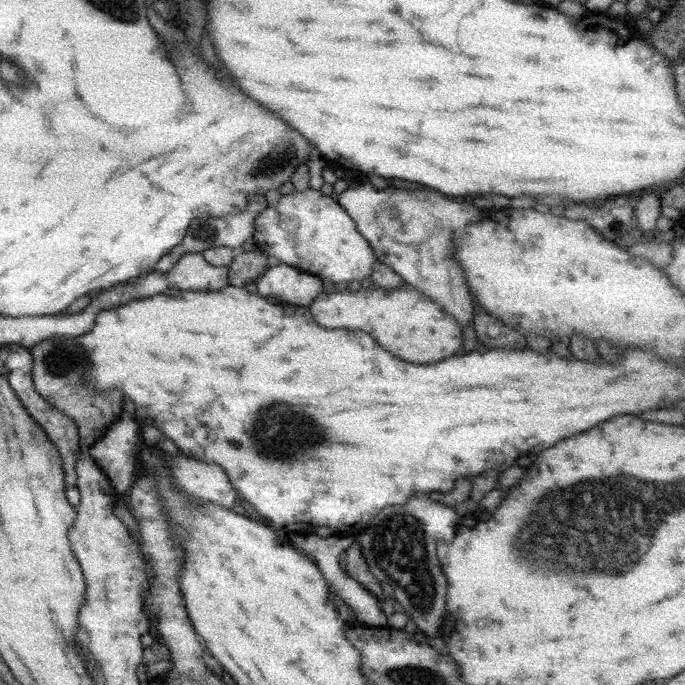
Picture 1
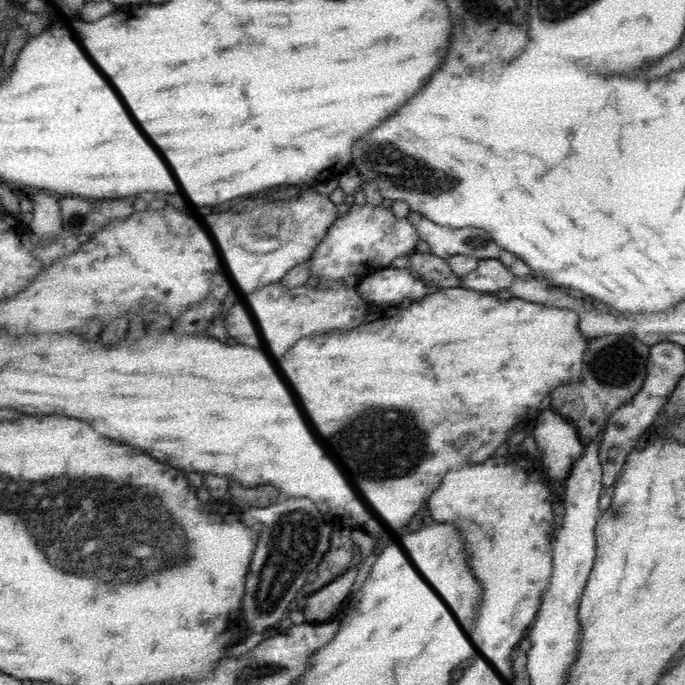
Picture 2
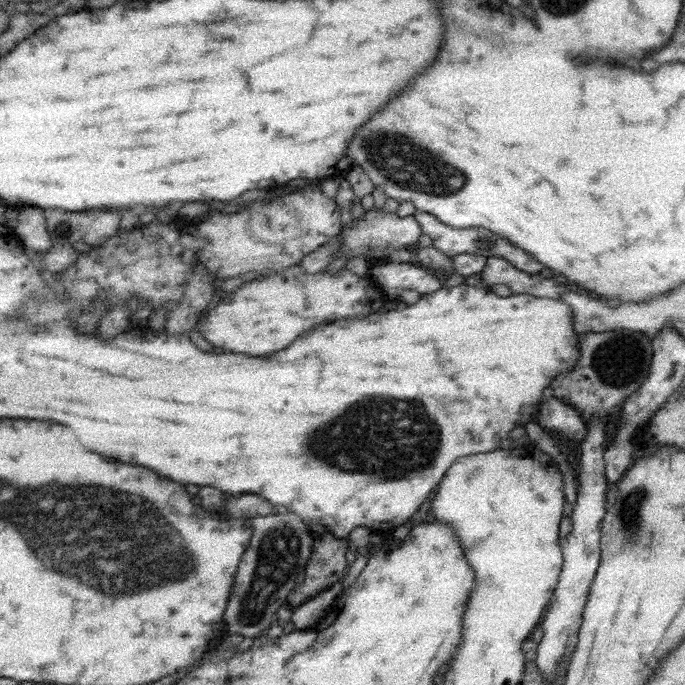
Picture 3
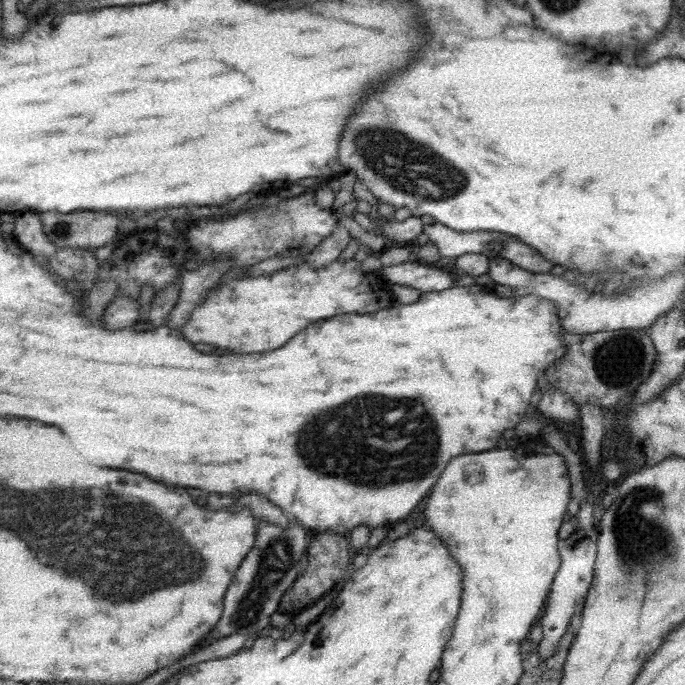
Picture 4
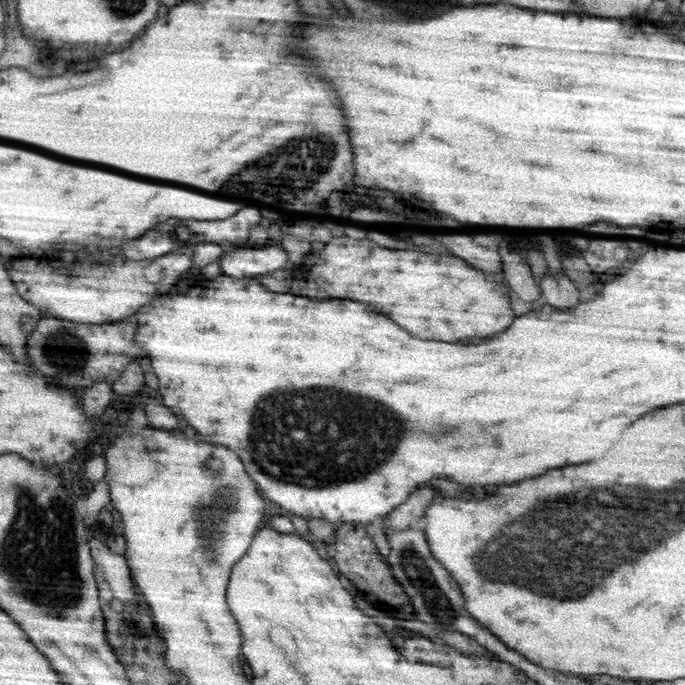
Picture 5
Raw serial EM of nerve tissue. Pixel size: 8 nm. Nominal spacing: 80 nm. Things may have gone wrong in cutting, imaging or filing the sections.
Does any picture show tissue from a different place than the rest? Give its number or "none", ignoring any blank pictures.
none

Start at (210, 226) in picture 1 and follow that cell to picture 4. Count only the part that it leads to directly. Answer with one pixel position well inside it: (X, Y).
(450, 243)

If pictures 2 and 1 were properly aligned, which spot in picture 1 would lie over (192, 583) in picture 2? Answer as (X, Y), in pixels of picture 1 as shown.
(500, 588)

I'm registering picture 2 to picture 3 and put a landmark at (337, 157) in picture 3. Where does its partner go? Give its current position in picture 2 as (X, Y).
(329, 163)

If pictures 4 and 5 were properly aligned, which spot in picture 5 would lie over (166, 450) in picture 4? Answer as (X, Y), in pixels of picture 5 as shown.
(519, 442)

